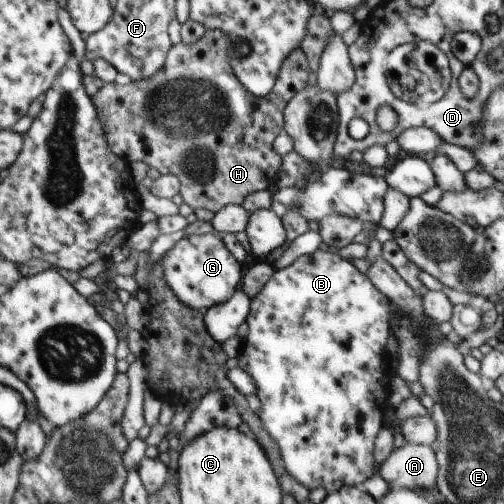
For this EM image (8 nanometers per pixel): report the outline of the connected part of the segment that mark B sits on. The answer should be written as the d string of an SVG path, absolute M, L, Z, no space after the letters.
M318 248L312 254L300 256L292 264L289 264L282 270L276 270L272 273L270 280L264 285L264 288L252 297L251 309L248 318L245 320L249 326L249 332L246 339L246 350L242 350L238 356L238 367L242 368L246 374L252 376L256 384L255 394L258 396L261 408L255 412L262 421L264 430L278 444L284 468L290 476L293 476L304 484L304 488L313 491L317 488L324 488L327 494L332 494L340 490L343 486L353 486L366 482L368 478L376 474L374 472L374 455L376 438L385 424L386 413L389 410L388 393L390 354L386 352L386 342L392 332L389 321L391 320L392 304L387 296L384 296L368 277L360 272L353 263L344 260L334 251L324 251Z

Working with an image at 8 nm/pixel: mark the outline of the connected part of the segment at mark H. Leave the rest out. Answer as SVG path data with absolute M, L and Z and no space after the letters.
M206 30L204 36L194 42L194 44L184 44L180 41L178 44L172 45L172 48L168 51L164 66L160 68L155 75L150 76L146 80L131 81L126 85L119 85L113 82L112 84L105 84L102 88L99 88L98 92L91 97L92 104L96 106L96 112L100 112L100 122L104 124L104 132L108 140L108 148L116 154L124 158L129 164L133 161L142 161L148 164L152 168L156 168L160 174L172 174L178 178L181 182L180 194L182 195L183 202L189 204L194 210L198 208L206 208L217 213L224 206L233 204L241 205L244 202L246 196L254 191L266 190L271 188L272 185L276 185L278 170L280 170L280 164L282 157L278 156L273 149L274 139L278 136L280 130L284 128L284 109L289 100L296 92L300 92L302 88L306 88L308 85L308 78L310 78L310 64L307 60L307 56L301 48L296 48L292 57L289 60L284 61L278 73L274 88L268 96L257 97L252 93L242 91L240 82L232 70L230 58L236 55L244 55L248 52L249 48L245 43L232 44L232 40L228 40L222 32L217 30Z

